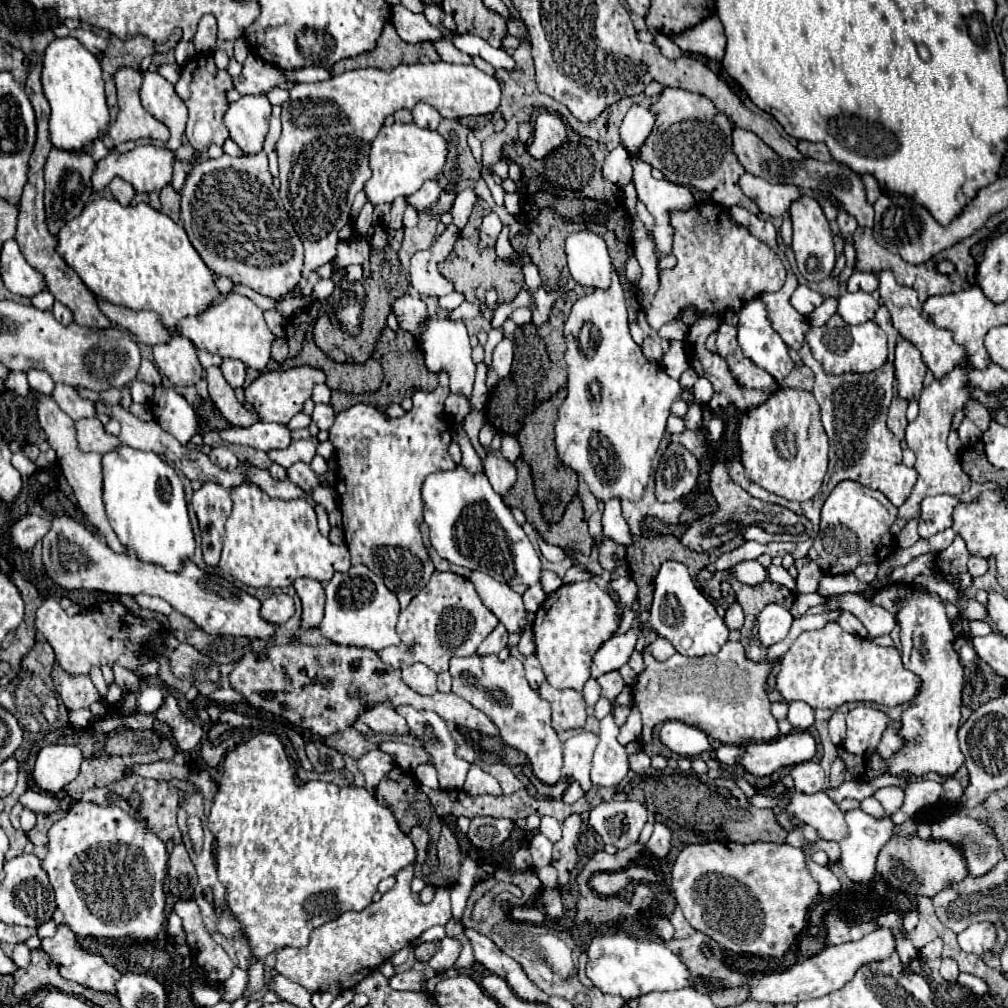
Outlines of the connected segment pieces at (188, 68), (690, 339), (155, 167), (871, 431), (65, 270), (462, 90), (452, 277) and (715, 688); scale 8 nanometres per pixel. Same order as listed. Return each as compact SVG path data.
M197 56L195 60L187 62L181 68L181 78L175 84L175 92L179 94L179 98L187 104L189 108L189 120L187 120L187 140L191 142L191 146L206 156L209 144L223 144L229 136L225 124L223 124L223 116L229 108L227 102L227 92L233 88L233 78L219 70L213 62L213 56L207 56L207 64L203 56Z
M722 315L703 316L701 322L689 328L689 334L684 342L685 354L691 368L699 376L707 378L715 388L715 394L709 402L711 410L725 408L733 400L751 400L751 390L743 390L735 382L725 360L719 354L713 354L705 348L708 336L718 330L722 318Z
M153 144L137 146L135 150L131 150L127 154L117 154L115 150L111 150L105 160L97 162L97 168L93 174L93 190L101 192L115 176L121 176L123 180L131 182L137 192L159 192L163 186L171 184L175 160L177 160L175 152L171 152L167 148L157 148Z
M733 206L728 210L735 224L745 226L757 240L761 240L773 252L777 252L777 256L783 260L783 266L787 270L787 280L785 280L783 288L775 294L759 294L759 298L763 300L763 304L767 304L767 318L771 320L771 326L775 328L775 332L779 332L779 336L799 352L803 364L809 366L815 374L813 396L817 398L817 402L821 406L821 412L823 412L821 420L823 420L823 426L825 426L825 432L827 432L829 444L831 444L831 448L829 448L831 476L829 476L829 484L827 484L825 492L829 492L833 486L837 486L843 480L855 480L867 488L883 492L891 500L893 506L901 506L907 500L907 496L911 494L911 488L915 486L917 472L915 472L915 468L907 468L901 462L899 440L887 428L887 412L889 412L891 400L895 396L895 390L893 390L893 380L895 380L893 368L895 366L893 366L893 362L885 362L881 368L877 368L873 372L865 372L865 374L843 374L843 376L825 374L821 364L811 356L811 350L807 348L807 342L803 336L807 330L807 320L789 304L789 298L795 292L795 288L799 286L799 282L797 282L793 268L789 266L789 262L785 258L785 252L779 246L777 228L769 220L761 220L743 207Z
M33 54L31 58L31 74L27 78L27 84L25 84L25 92L35 108L35 114L37 114L37 142L35 142L35 148L33 148L33 154L31 154L31 162L29 162L29 182L23 190L23 196L21 196L21 212L19 212L19 224L17 224L17 234L15 234L15 240L25 256L25 260L43 274L45 278L45 286L47 290L53 294L55 300L59 300L61 304L69 306L73 316L75 316L75 322L79 326L87 326L87 328L99 328L99 330L105 330L105 328L111 328L111 322L107 320L107 316L103 316L103 312L99 310L95 298L91 296L91 292L87 290L87 286L83 284L83 280L79 278L79 274L67 266L67 262L57 254L57 238L53 238L47 230L47 224L45 224L45 210L43 210L43 166L45 166L45 160L47 160L47 154L51 150L51 142L49 142L49 130L47 130L47 122L49 122L49 102L43 94L43 88L41 88L41 58L37 54Z
M443 60L435 64L401 64L391 72L379 68L363 68L333 76L327 82L297 84L291 90L291 98L283 104L283 132L275 150L279 154L279 198L283 202L283 208L287 208L289 216L293 218L295 230L299 232L299 238L305 246L305 270L315 272L319 266L335 258L335 246L339 242L337 232L349 222L355 194L363 190L363 184L371 178L371 142L379 134L383 120L389 114L397 112L399 108L413 108L417 102L425 102L433 106L443 118L457 120L461 116L493 114L499 106L499 100L501 90L493 76L487 76L473 64L449 64Z
M479 198L471 216L469 216L467 226L459 232L455 248L451 250L447 260L439 264L439 272L455 286L457 292L461 292L465 296L467 302L475 304L481 310L481 316L491 318L493 310L489 310L487 304L485 304L487 290L493 288L499 296L499 302L511 302L519 294L519 290L525 286L525 280L523 280L523 274L517 266L511 266L511 264L505 264L503 260L499 260L499 256L495 254L495 248L481 248L479 246L479 226L481 226L481 220L483 220L483 208L487 212L491 210L489 204Z
M827 610L811 616L805 614L793 620L787 638L779 644L773 644L767 650L763 662L749 660L741 642L727 642L715 656L689 658L675 652L665 662L659 662L649 652L645 652L645 670L639 674L637 684L633 686L633 704L641 710L643 716L641 742L649 744L653 728L665 720L681 720L703 730L711 740L731 746L775 740L779 736L779 728L777 720L771 714L771 702L765 690L767 676L771 674L775 662L783 658L787 648L791 648L801 632L819 630L823 628L823 624L837 622L841 612L843 610Z

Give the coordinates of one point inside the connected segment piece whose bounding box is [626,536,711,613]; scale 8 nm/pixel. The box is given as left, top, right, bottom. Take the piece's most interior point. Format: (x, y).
(645, 555)

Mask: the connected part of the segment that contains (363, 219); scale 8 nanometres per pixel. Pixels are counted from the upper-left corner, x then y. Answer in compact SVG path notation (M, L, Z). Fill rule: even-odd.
M366 202L358 217L356 218L355 229L360 235L366 234L369 227L372 225L373 211L374 206L370 202Z

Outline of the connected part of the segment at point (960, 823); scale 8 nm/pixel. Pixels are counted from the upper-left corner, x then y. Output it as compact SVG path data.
M951 814L933 824L933 838L959 842L971 876L989 872L1003 858L1001 844L993 828L977 818Z

